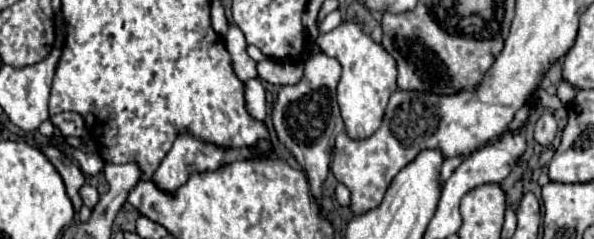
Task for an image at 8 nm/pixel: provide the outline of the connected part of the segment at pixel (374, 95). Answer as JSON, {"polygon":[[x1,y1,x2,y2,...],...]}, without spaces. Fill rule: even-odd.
{"polygon":[[346,21,330,33,320,33,316,45,328,57,336,57,342,65,342,77,338,83,338,105,346,125,346,131,352,139,370,137,384,117,388,97,398,89,396,85,396,63,394,57,376,43,370,35,364,33,360,21]]}

